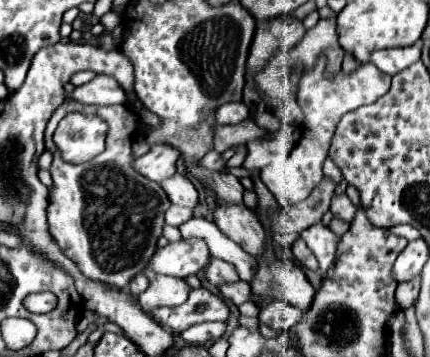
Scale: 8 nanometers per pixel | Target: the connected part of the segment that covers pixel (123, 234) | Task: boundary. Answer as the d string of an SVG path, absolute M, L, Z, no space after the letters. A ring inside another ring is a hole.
M63 102L51 116L45 132L45 146L53 154L53 188L49 192L47 224L49 234L61 252L77 264L77 268L91 280L111 284L115 288L127 288L131 278L139 274L151 260L157 238L165 226L165 212L171 206L161 184L139 176L131 168L135 156L131 152L133 136L131 128L137 128L139 114L131 112L129 106L87 106L87 104L67 104ZM91 110L109 124L107 148L103 154L95 156L85 164L67 164L61 158L59 148L55 148L53 132L57 122L69 112Z

